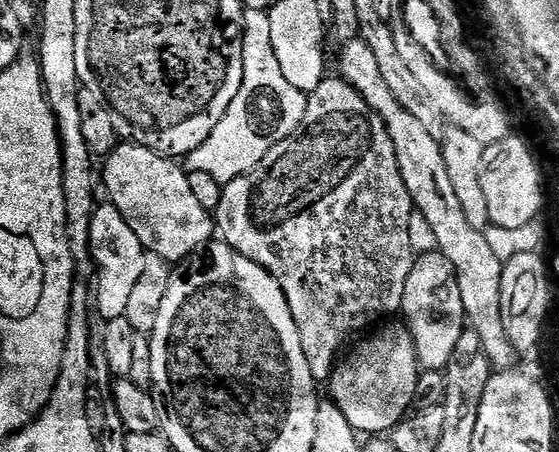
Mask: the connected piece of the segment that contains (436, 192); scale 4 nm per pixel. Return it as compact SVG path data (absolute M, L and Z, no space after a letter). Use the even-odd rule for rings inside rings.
M359 37L345 44L341 51L343 51L342 60L338 63L339 69L342 70L339 71L340 77L348 85L352 85L352 89L356 89L360 93L360 97L364 97L366 104L386 123L386 128L396 149L404 185L408 185L408 193L414 202L415 212L428 217L428 225L432 225L432 230L436 233L438 250L444 257L448 257L448 261L452 261L452 265L456 269L456 277L460 281L460 297L464 297L464 309L469 330L480 333L480 341L484 344L484 351L488 353L491 368L513 368L516 352L506 332L506 322L502 316L502 269L504 265L500 261L500 257L496 257L496 253L492 253L485 234L472 229L472 225L468 225L467 219L464 218L464 213L460 210L460 200L452 189L452 180L449 179L448 169L444 166L442 143L435 135L428 133L428 129L424 129L424 125L420 125L420 121L416 121L416 117L412 117L412 113L408 113L408 109L404 109L404 105L400 105L400 101L396 101L396 97L392 97L392 89L388 89L388 85L384 85L384 77L380 77L380 61L376 61L376 53L372 53L372 49L362 38Z

